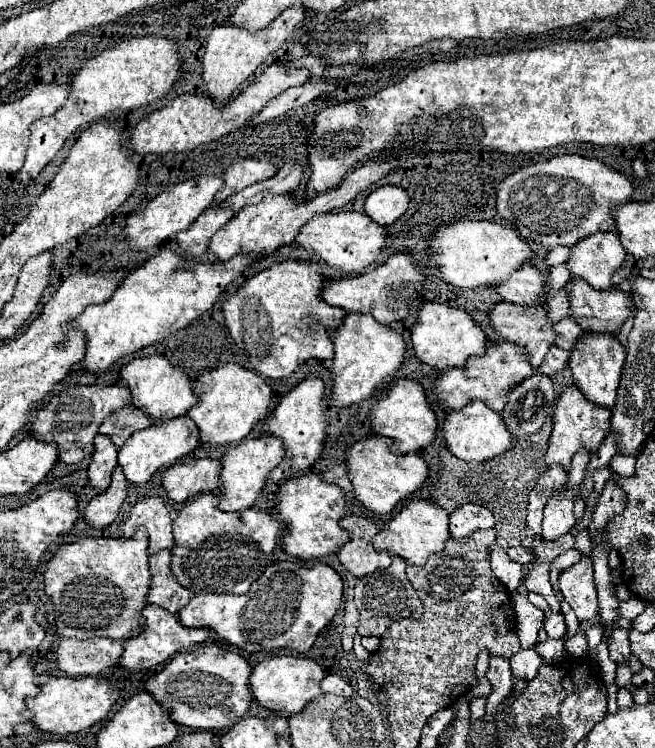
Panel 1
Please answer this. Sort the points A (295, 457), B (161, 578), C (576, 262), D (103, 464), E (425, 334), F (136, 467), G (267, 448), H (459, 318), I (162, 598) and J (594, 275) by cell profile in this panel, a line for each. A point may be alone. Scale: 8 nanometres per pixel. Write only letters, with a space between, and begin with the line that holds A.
A
B I
C J
D
E H
F
G

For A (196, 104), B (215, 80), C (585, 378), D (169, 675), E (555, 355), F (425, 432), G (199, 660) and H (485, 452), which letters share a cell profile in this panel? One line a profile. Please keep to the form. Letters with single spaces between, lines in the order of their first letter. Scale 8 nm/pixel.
A
B
C
D G
E
F
H

